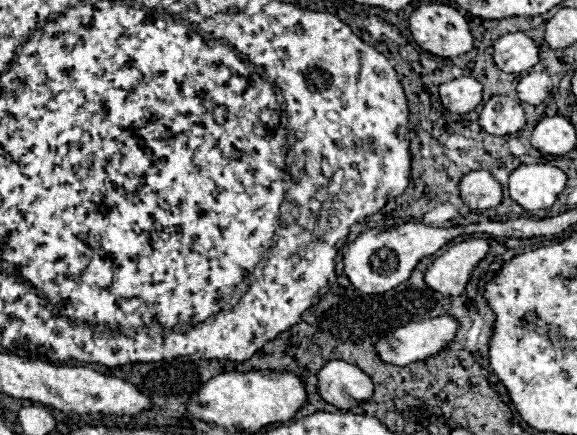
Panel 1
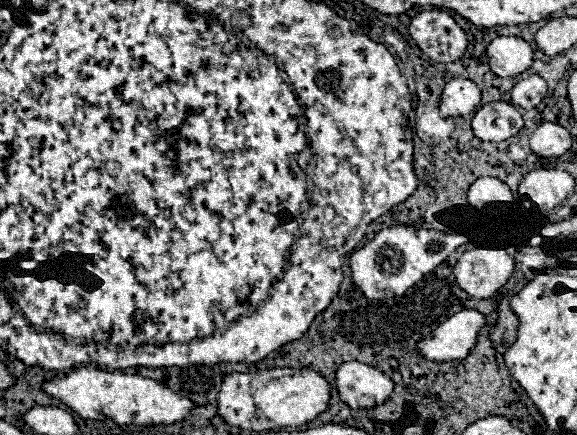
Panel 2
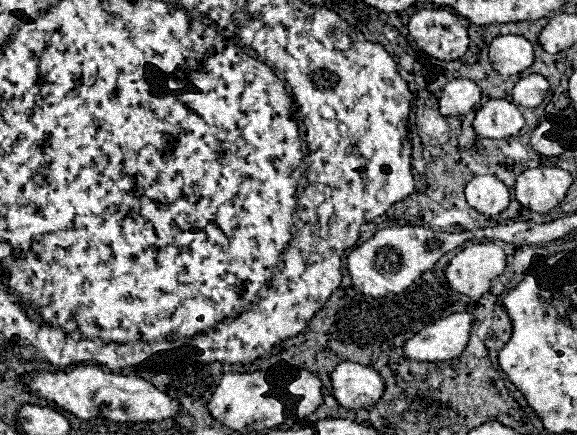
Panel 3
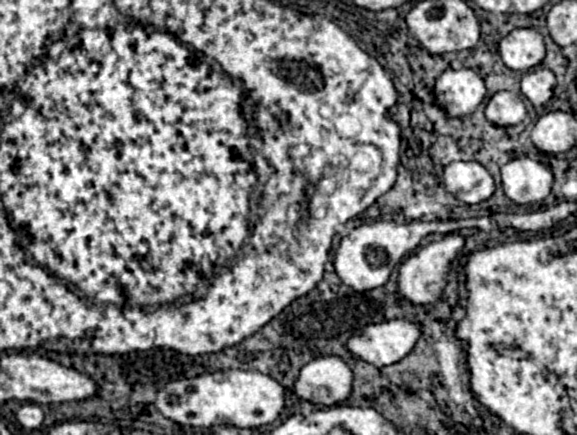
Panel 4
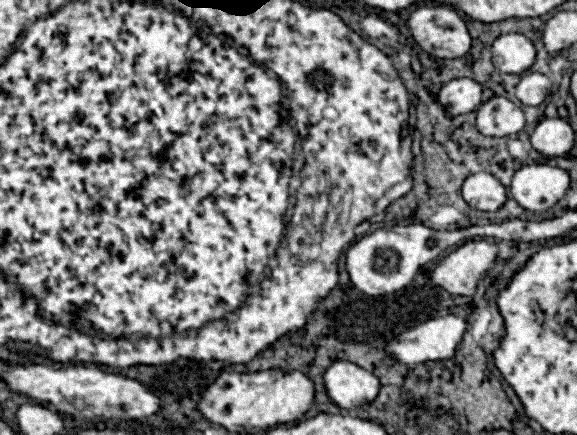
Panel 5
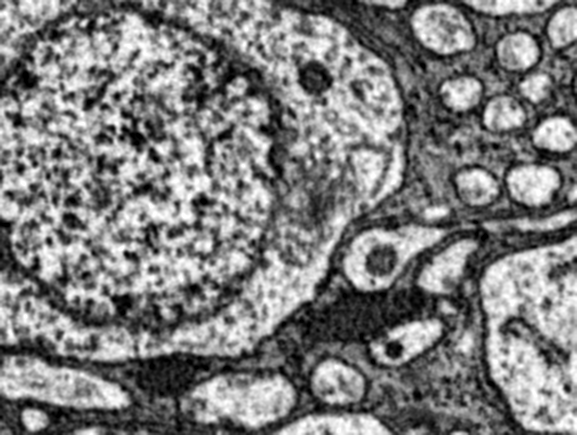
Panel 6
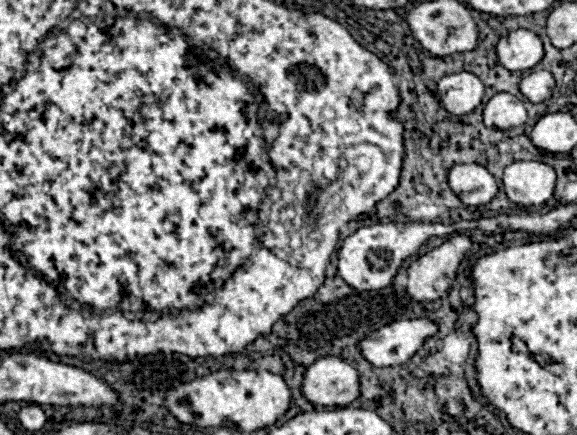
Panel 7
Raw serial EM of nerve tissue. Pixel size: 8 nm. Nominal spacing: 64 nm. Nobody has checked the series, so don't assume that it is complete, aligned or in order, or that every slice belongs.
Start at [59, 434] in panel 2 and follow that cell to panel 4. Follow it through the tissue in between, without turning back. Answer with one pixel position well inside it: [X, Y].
[31, 415]

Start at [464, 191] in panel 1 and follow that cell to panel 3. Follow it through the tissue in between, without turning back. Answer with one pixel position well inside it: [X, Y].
[485, 193]

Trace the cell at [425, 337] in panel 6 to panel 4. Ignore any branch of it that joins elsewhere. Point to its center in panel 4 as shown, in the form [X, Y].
[383, 344]

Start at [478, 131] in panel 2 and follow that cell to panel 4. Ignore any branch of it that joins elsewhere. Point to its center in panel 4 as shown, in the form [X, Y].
[506, 109]

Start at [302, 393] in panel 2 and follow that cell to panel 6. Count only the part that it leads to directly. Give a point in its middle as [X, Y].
[246, 401]

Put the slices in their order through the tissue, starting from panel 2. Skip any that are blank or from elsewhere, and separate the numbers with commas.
2, 3, 5, 1, 6, 7, 4

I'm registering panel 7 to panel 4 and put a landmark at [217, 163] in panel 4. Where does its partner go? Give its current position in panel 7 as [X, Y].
[217, 163]

